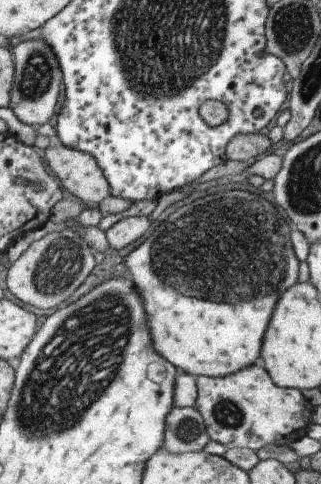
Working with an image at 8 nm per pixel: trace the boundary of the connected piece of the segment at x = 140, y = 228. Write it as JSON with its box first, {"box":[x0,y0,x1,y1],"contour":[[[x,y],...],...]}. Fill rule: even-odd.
{"box":[104,216,150,250],"contour":[[[148,216],[120,219],[104,231],[108,246],[120,250],[120,248],[136,242],[150,228],[150,223]]]}

